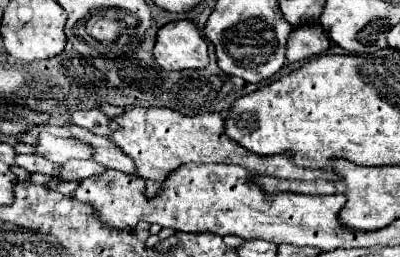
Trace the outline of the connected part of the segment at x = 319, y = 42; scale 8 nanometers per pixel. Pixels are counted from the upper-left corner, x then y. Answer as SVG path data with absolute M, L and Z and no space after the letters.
M299 25L291 31L287 41L287 59L289 63L321 55L329 49L331 39L321 25Z

